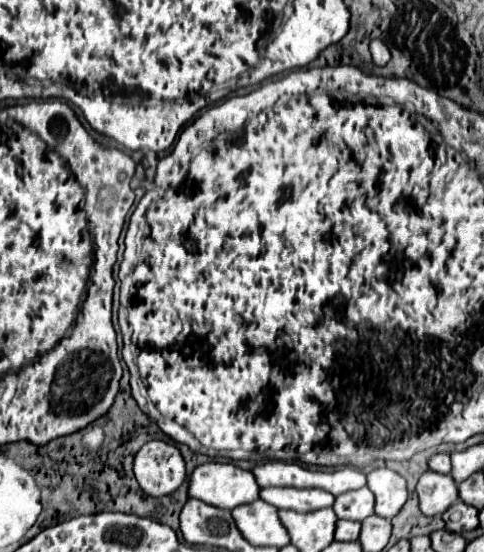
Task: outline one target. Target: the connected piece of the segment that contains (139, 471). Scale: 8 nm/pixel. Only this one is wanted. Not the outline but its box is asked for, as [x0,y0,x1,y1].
[135,441,185,497]

